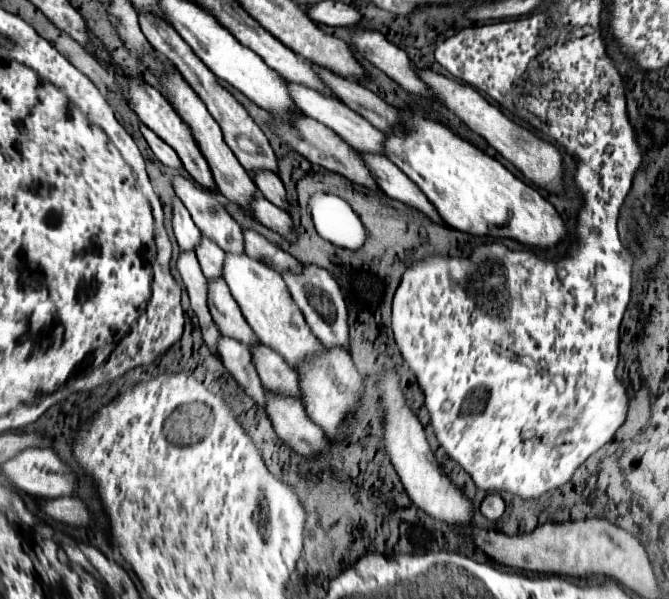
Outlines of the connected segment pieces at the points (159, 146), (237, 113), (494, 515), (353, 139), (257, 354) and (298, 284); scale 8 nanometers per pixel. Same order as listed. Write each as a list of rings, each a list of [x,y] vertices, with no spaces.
[[[140,124],[140,132],[142,132],[142,136],[146,138],[146,142],[148,142],[148,146],[152,148],[152,152],[156,154],[156,158],[162,162],[162,164],[166,164],[166,166],[170,166],[170,168],[182,168],[182,164],[180,164],[180,158],[178,158],[178,154],[174,152],[174,148],[172,146],[168,146],[166,142],[162,142],[162,138],[158,138],[158,134],[154,134],[146,124]]]
[[[138,12],[138,20],[140,20],[140,28],[146,36],[146,40],[154,46],[154,50],[158,54],[162,54],[166,60],[170,60],[178,72],[186,78],[186,82],[194,88],[194,92],[200,96],[200,100],[206,104],[208,112],[216,118],[216,122],[222,128],[224,140],[230,146],[230,150],[234,152],[234,156],[240,160],[240,164],[246,168],[246,172],[254,172],[256,168],[266,168],[266,170],[278,170],[276,164],[276,154],[266,138],[266,134],[260,130],[260,126],[250,118],[250,114],[246,112],[246,108],[218,82],[218,78],[200,62],[200,58],[192,52],[192,48],[176,34],[176,30],[166,22],[160,20],[158,16],[150,14],[150,12]]]
[[[488,494],[480,506],[480,512],[488,520],[498,520],[504,514],[504,500],[498,494]]]
[[[288,82],[288,94],[292,98],[292,102],[296,104],[298,110],[302,110],[306,116],[318,120],[320,124],[324,124],[326,128],[334,130],[340,138],[344,138],[350,146],[354,146],[356,150],[366,150],[366,152],[376,152],[376,154],[384,154],[384,148],[382,148],[382,132],[378,128],[374,128],[370,122],[366,122],[360,114],[354,114],[346,104],[342,104],[340,100],[320,92],[320,90],[314,90],[314,88],[308,88],[308,86],[302,86],[302,84],[296,84],[296,82]]]
[[[256,342],[250,348],[252,362],[256,366],[256,372],[262,380],[262,384],[278,394],[288,394],[288,396],[300,396],[298,388],[298,376],[296,372],[284,362],[284,358],[276,352],[270,350],[270,346]]]
[[[302,264],[302,272],[300,274],[284,270],[282,276],[284,276],[284,282],[286,282],[288,290],[290,290],[292,300],[302,310],[302,314],[304,314],[310,330],[314,332],[314,336],[324,346],[338,344],[338,346],[348,348],[348,324],[346,324],[348,312],[346,312],[344,296],[340,292],[340,286],[334,280],[334,276],[328,270],[322,270],[320,266],[308,266],[308,264]]]

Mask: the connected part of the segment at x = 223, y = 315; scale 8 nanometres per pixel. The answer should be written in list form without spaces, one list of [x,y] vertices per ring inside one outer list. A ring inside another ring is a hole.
[[[222,278],[208,280],[208,308],[222,334],[238,338],[248,348],[254,344],[256,336],[250,330],[248,322],[242,318],[242,312],[238,310],[234,298],[230,298],[230,290]]]

